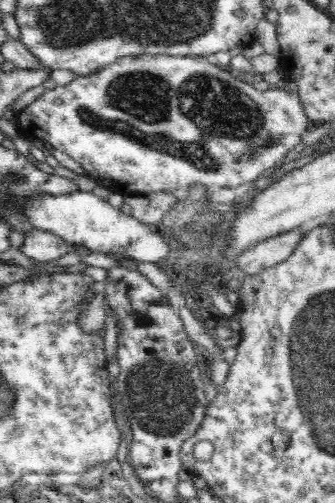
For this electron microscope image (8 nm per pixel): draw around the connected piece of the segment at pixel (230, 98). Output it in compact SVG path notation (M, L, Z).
M164 54L123 56L112 64L101 68L98 72L86 76L76 75L66 85L57 85L52 90L46 89L36 100L20 110L17 114L18 128L21 136L28 139L42 138L50 142L56 150L66 152L101 186L112 190L123 190L128 196L142 192L169 192L170 189L188 189L191 184L202 183L207 187L218 185L224 188L235 188L240 184L251 184L260 174L272 170L282 164L287 154L292 154L293 148L300 144L302 134L312 128L312 121L306 116L306 111L300 103L297 92L283 89L268 89L258 91L254 85L238 80L230 72L220 69L220 66L206 61L204 56L168 56Z

